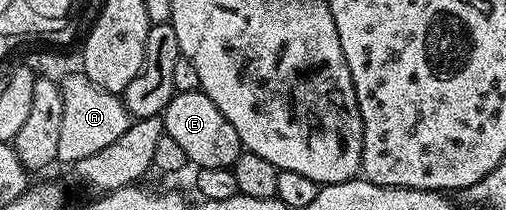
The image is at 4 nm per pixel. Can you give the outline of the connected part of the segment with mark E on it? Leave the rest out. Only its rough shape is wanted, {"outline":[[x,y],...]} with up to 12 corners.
{"outline":[[201,90],[175,92],[165,135],[195,169],[233,168],[244,150]]}

